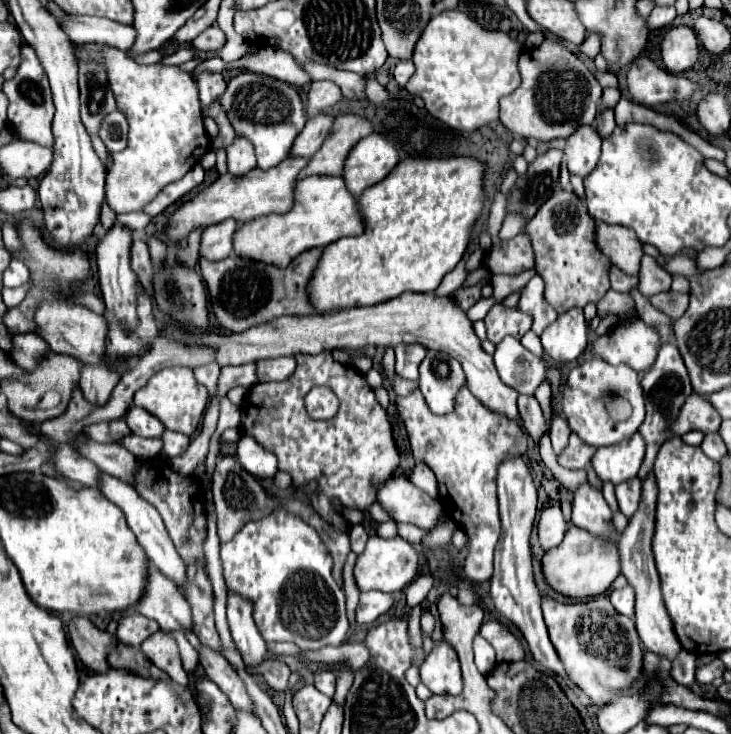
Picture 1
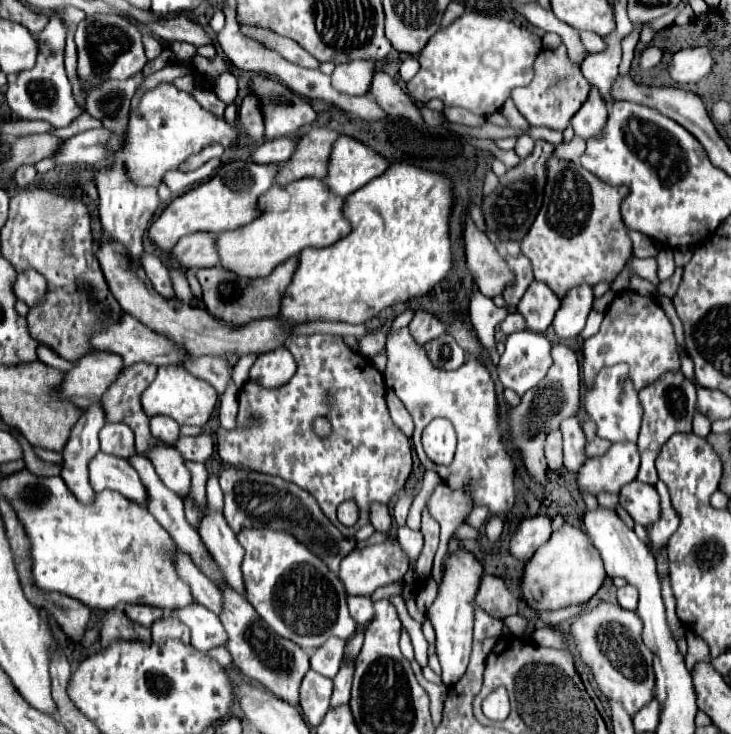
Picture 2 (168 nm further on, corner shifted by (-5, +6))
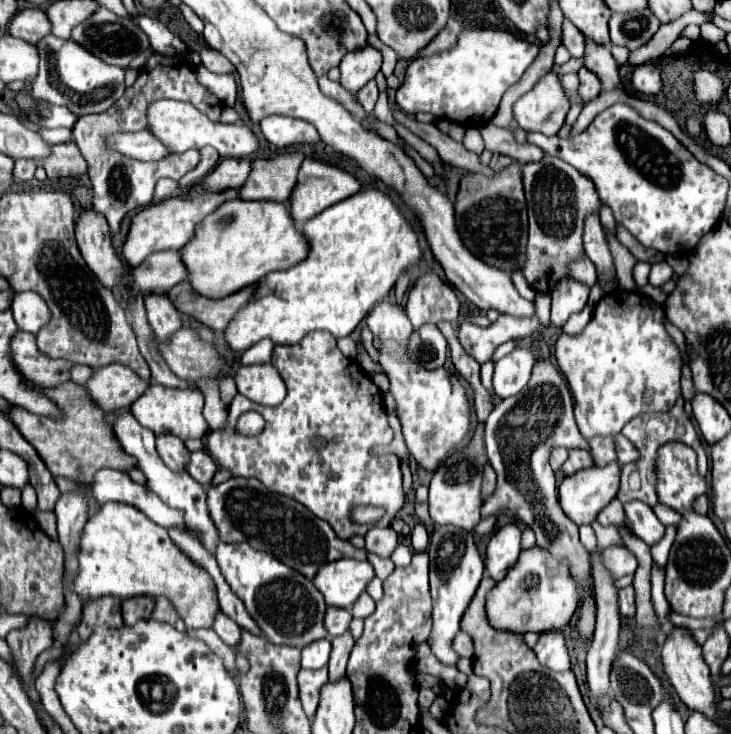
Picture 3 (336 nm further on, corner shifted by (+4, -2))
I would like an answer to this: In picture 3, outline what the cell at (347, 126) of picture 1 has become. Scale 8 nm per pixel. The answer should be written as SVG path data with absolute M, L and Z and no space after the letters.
M293 152L269 160L253 160L253 172L249 172L249 180L241 186L241 198L287 202L303 158L303 154Z

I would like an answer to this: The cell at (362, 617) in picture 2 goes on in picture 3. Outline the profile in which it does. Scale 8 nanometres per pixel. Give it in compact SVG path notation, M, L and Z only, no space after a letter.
M327 608L327 614L325 614L325 628L329 632L331 638L335 636L341 636L341 632L345 632L349 628L349 622L351 622L351 612L349 610L343 610L343 608Z

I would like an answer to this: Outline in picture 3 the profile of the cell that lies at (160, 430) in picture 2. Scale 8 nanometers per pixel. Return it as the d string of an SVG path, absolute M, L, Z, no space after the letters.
M171 434L157 436L157 452L165 466L169 466L173 472L181 472L185 470L185 464L189 464L189 450L177 436Z

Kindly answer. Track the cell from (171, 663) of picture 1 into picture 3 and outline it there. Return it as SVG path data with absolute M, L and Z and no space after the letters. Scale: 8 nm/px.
M165 596L157 598L157 604L153 608L153 620L161 620L161 622L169 622L179 630L185 630L183 620L177 616L177 610L173 608L173 604L169 604L169 600L165 600Z

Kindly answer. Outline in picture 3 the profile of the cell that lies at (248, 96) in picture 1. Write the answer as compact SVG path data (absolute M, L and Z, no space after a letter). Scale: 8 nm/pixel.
M267 116L265 120L261 120L261 132L277 148L319 142L319 132L313 124L285 116Z

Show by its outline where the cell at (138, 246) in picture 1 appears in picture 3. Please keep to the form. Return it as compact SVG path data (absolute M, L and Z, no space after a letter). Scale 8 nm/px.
M143 294L149 324L157 336L157 340L169 340L177 328L181 328L181 316L173 308L171 300L165 294Z

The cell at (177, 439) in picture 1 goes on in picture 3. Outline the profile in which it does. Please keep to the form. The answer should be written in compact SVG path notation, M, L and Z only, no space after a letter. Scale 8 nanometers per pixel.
M199 450L191 454L191 462L187 466L187 472L201 484L201 486L209 486L215 472L217 472L217 464L213 464L213 458L209 456L209 452Z

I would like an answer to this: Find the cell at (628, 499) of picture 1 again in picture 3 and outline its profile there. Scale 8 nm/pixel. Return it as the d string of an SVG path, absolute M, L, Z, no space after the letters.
M627 502L623 508L625 508L627 518L633 524L633 532L647 546L653 546L655 542L659 542L663 538L665 526L661 524L661 520L657 520L655 512L647 504L643 504L643 502Z

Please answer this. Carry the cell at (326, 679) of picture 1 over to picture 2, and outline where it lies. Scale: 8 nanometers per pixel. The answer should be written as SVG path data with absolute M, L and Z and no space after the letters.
M330 638L324 646L320 646L318 650L314 650L312 656L310 656L312 670L316 670L318 674L322 674L326 678L334 678L338 674L340 662L342 662L344 644L346 644L346 640Z

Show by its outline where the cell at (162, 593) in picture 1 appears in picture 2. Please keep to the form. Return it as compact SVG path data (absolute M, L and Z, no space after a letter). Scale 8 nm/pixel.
M190 604L186 608L176 608L170 610L168 616L180 620L182 624L186 624L192 632L192 646L196 650L210 650L210 648L218 648L226 644L226 632L224 626L220 622L218 616L214 616L214 612L210 612L208 608L202 608L200 604Z

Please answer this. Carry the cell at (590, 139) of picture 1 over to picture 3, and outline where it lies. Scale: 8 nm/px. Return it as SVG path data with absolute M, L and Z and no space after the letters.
M585 66L577 72L581 86L579 86L579 96L583 98L583 104L591 102L593 98L599 96L601 92L601 80L597 80L597 76L593 76L593 72L589 72Z

